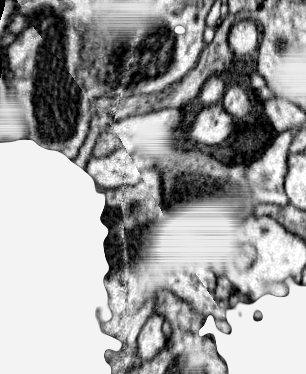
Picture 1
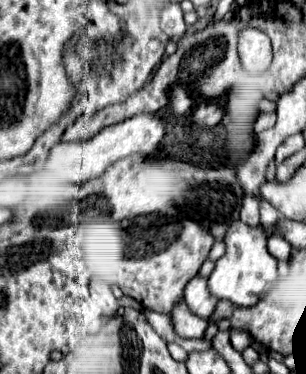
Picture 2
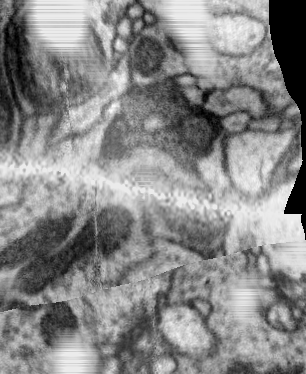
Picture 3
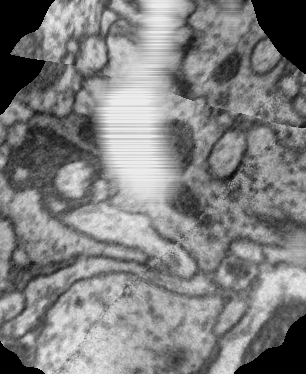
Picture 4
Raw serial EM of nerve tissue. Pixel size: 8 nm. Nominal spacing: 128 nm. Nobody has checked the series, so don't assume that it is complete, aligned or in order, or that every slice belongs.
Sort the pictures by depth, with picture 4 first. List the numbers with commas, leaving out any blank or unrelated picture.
4, 2, 1, 3

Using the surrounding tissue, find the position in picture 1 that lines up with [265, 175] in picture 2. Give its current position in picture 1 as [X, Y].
[290, 166]

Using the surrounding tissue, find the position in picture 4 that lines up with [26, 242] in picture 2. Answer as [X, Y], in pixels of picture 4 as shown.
[262, 231]

